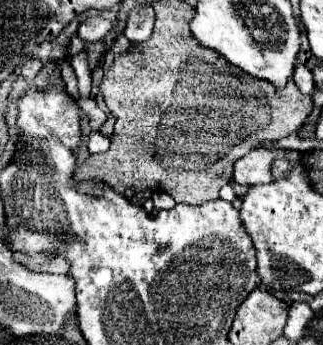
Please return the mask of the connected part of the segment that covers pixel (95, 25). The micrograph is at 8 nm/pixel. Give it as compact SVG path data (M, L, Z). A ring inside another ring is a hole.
M89 17L83 21L83 25L79 25L77 35L83 43L99 43L107 37L111 27L113 27L111 21L103 19L103 17Z

